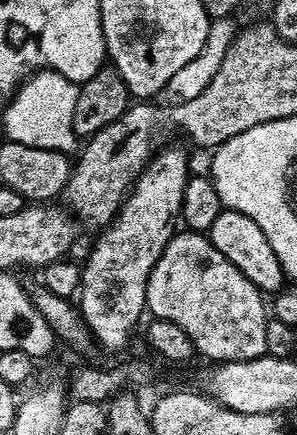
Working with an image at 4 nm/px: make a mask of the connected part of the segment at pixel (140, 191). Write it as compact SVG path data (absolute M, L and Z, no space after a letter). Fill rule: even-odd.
M164 145L153 154L143 173L136 178L132 190L124 196L119 211L113 217L111 223L99 232L96 244L88 255L88 260L83 260L80 269L80 290L78 292L78 306L84 323L88 326L88 332L97 344L100 343L108 351L120 351L128 343L132 335L132 329L140 319L140 314L145 314L148 302L146 301L146 285L158 257L166 249L173 235L178 231L180 219L180 206L182 205L182 193L186 189L190 178L188 171L188 155L180 147L168 147Z

